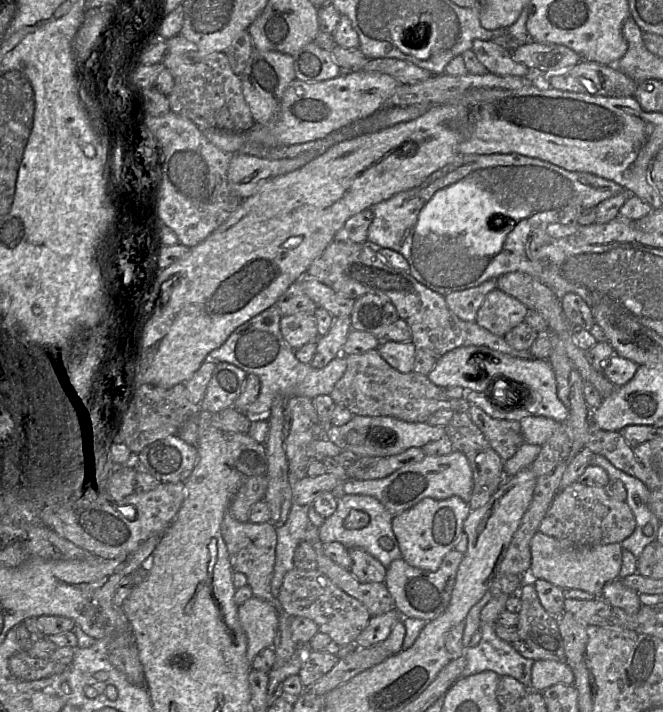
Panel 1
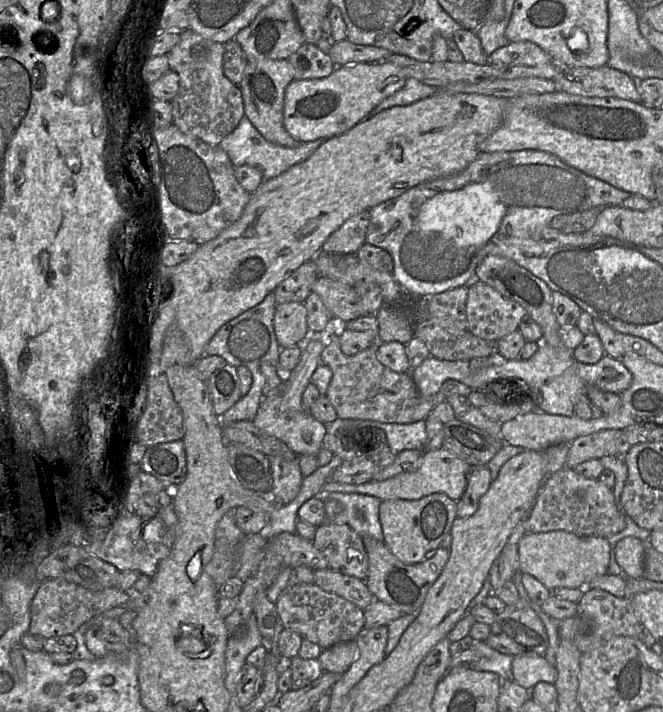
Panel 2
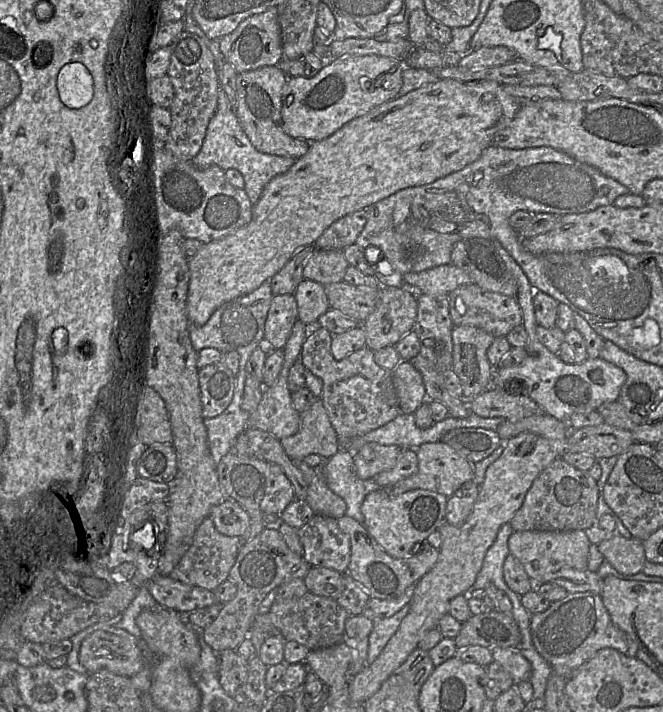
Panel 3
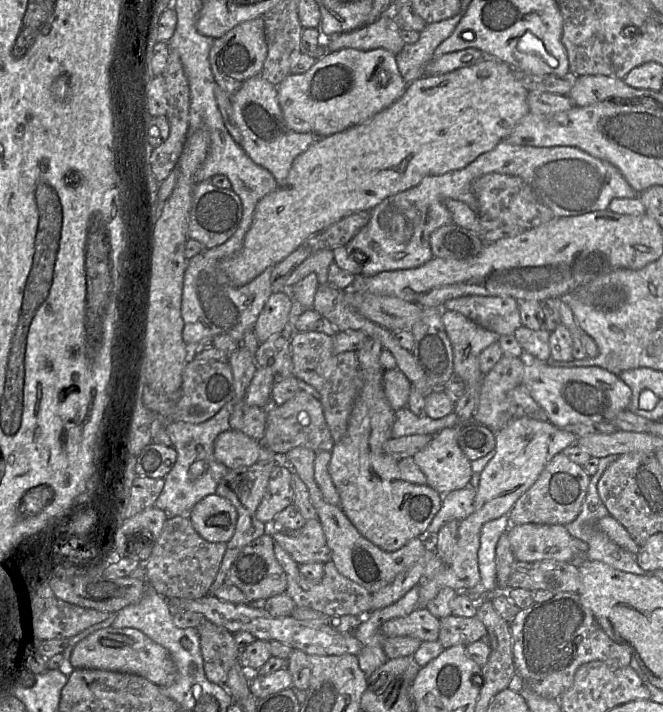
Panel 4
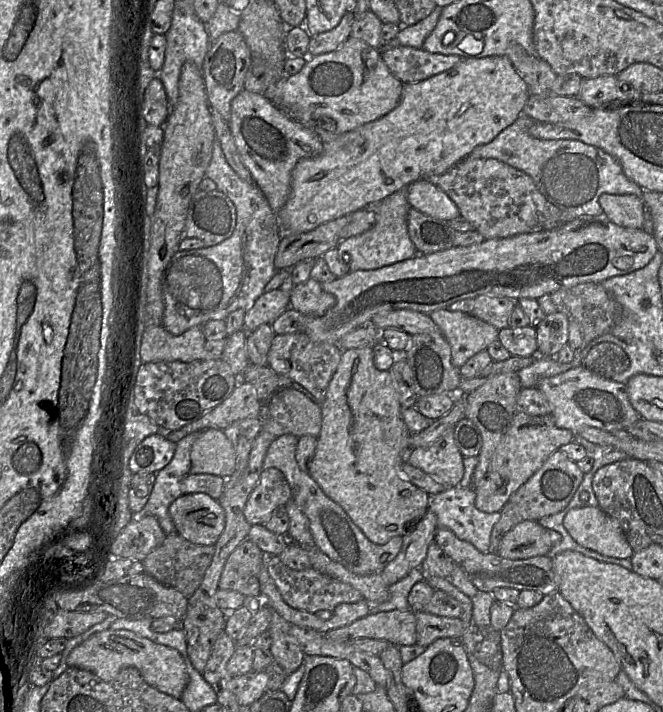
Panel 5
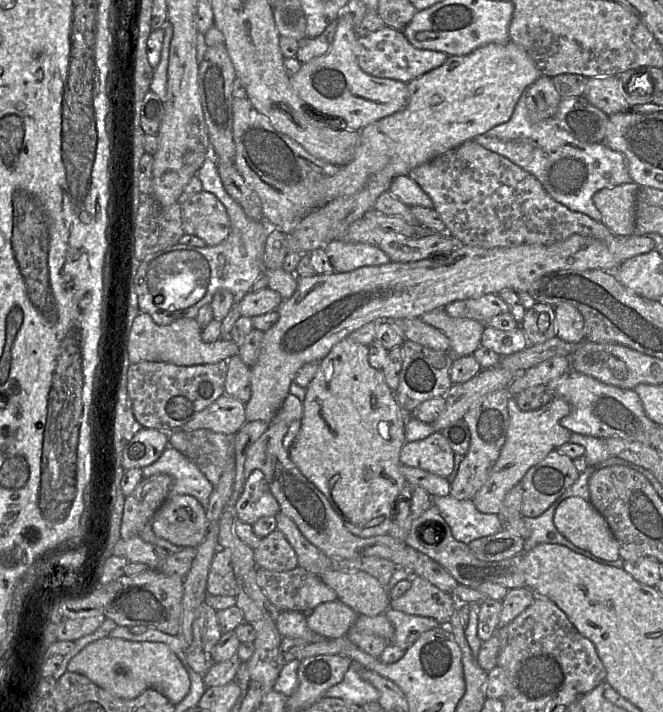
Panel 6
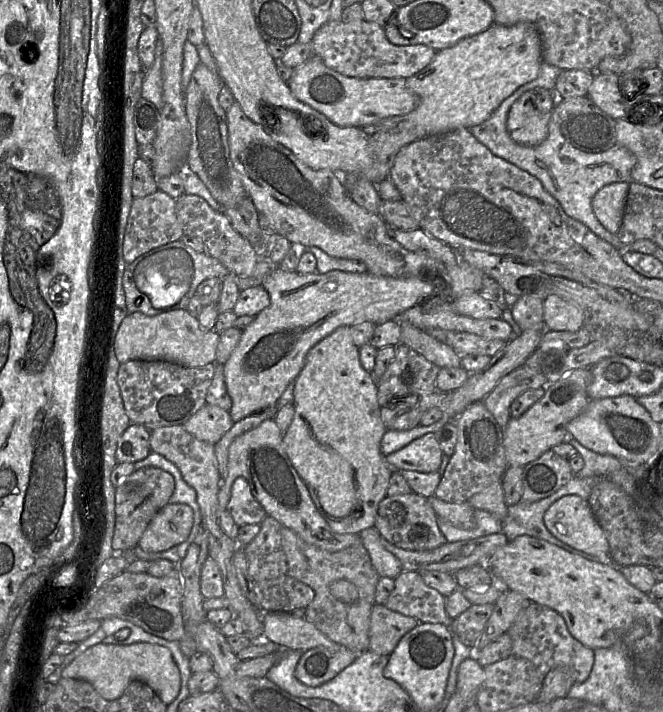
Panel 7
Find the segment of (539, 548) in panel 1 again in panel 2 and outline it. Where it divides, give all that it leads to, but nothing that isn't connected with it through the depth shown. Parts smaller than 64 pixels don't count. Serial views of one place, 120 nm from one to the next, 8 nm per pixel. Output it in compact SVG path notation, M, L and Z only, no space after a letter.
M565 531L526 533L521 538L518 547L520 571L532 575L548 589L581 588L585 587L592 579L607 574L612 550L613 546L610 542L601 537L581 537Z

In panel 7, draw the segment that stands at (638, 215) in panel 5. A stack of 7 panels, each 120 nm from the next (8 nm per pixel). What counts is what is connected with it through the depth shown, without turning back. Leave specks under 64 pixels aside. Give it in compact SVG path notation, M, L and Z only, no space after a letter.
M628 182L611 183L602 187L593 196L593 211L611 233L617 234L620 229L628 189Z

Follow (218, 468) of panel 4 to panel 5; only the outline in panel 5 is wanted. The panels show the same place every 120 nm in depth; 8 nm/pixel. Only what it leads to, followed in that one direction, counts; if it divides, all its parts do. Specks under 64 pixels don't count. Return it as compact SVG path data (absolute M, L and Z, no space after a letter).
M191 433L186 435L183 439L181 439L179 442L176 443L175 448L175 454L170 461L170 463L165 466L162 470L156 473L156 479L155 483L152 489L152 492L150 494L149 500L145 507L143 508L141 514L135 514L135 515L152 515L155 518L157 518L160 527L165 532L166 535L169 535L171 533L175 533L175 526L173 524L173 521L169 514L169 507L173 501L175 501L178 497L185 495L185 494L192 494L192 493L205 493L212 497L213 499L218 500L220 496L222 495L224 491L224 483L225 483L225 477L217 476L214 474L208 474L208 473L192 473L191 472L191 449L193 446L193 443L197 439L199 433Z

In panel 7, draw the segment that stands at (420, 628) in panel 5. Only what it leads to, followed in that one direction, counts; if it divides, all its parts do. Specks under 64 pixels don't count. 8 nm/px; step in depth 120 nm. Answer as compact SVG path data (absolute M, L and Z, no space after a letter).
M374 604L370 614L368 651L389 656L401 638L419 624L417 619L391 611L384 604Z

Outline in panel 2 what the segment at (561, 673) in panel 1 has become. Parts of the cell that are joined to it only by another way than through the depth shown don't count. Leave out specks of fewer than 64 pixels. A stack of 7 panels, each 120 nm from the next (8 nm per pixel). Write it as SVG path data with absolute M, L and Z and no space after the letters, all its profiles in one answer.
M538 654L513 656L512 672L513 681L527 690L538 682L554 684L557 680L556 666Z

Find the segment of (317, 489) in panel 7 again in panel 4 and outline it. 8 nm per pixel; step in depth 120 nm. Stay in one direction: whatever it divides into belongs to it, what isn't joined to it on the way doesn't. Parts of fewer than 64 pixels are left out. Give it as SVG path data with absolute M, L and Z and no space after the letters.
M367 337L356 351L362 387L348 419L345 435L331 450L328 470L340 496L339 507L363 537L387 552L394 552L429 527L441 508L442 495L428 485L404 481L397 462L384 452L383 446L391 438L395 411L383 391L385 370L379 363L383 347Z

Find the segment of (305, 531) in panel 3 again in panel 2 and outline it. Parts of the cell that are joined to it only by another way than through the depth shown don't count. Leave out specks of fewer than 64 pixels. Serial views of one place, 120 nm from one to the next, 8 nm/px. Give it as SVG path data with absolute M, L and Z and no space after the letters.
M324 521L316 527L312 542L327 559L329 568L365 580L368 555L361 536L350 526Z

